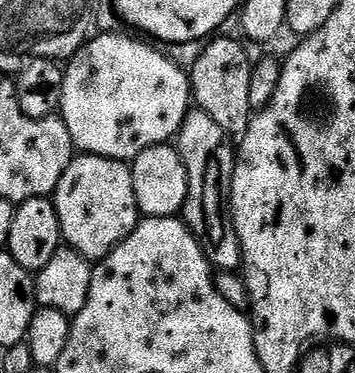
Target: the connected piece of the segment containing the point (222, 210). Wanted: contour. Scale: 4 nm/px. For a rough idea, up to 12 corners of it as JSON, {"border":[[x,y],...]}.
{"border":[[188,110],[177,149],[189,176],[182,219],[216,271],[238,271],[231,220],[236,147]]}

